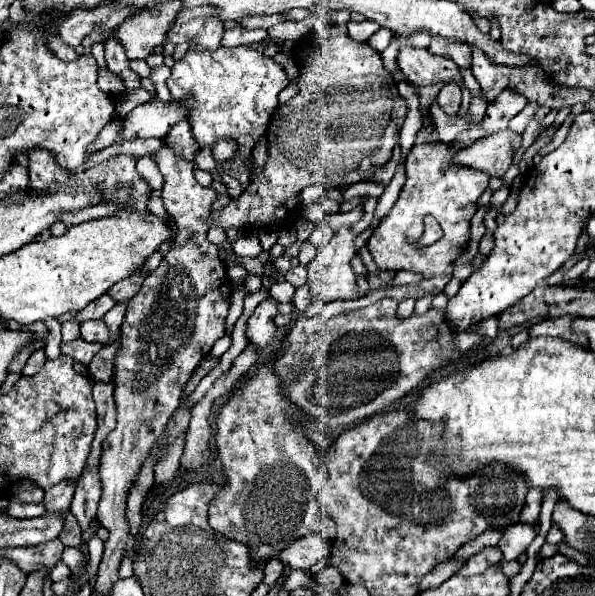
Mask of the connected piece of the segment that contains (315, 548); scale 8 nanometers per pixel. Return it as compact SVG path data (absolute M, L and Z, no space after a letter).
M310 534L310 538L300 538L292 542L286 550L280 552L282 566L310 570L312 564L324 560L330 554L330 546L326 546L320 538L320 534Z

